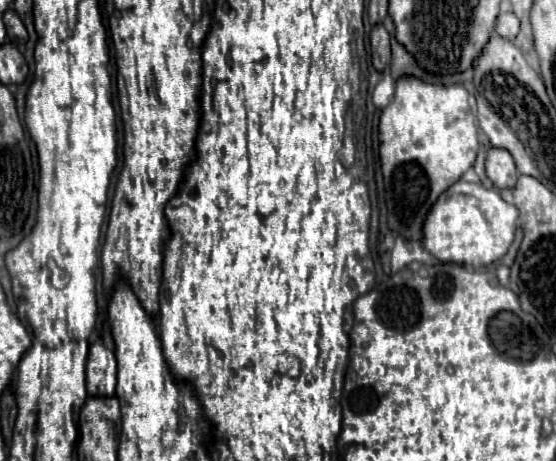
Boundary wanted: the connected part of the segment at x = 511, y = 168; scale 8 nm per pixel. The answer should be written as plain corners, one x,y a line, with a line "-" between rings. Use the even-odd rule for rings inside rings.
489,148
485,168
487,168
487,176
493,180
497,190
515,186
519,178
513,156
505,148

